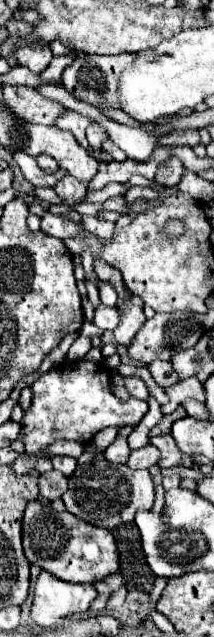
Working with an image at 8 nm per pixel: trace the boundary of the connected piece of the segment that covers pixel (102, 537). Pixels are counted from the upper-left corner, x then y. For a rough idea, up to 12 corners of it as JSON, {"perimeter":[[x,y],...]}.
{"perimeter":[[29,502],[23,550],[65,582],[119,572],[109,530]]}

